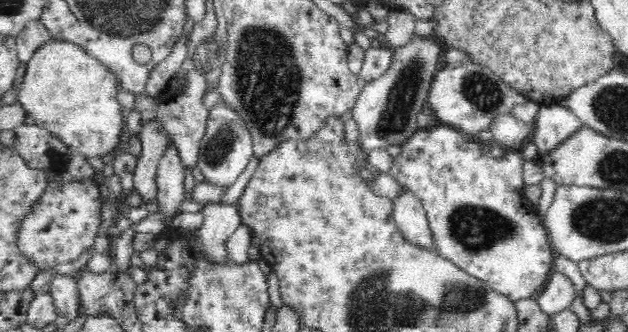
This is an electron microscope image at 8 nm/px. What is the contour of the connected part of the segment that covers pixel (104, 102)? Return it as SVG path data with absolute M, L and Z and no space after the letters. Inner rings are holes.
M50 39L34 51L27 68L24 83L19 91L18 103L27 112L28 119L53 133L62 143L84 157L103 157L120 147L120 135L124 129L122 106L117 99L120 85L116 77L101 62L74 43Z

